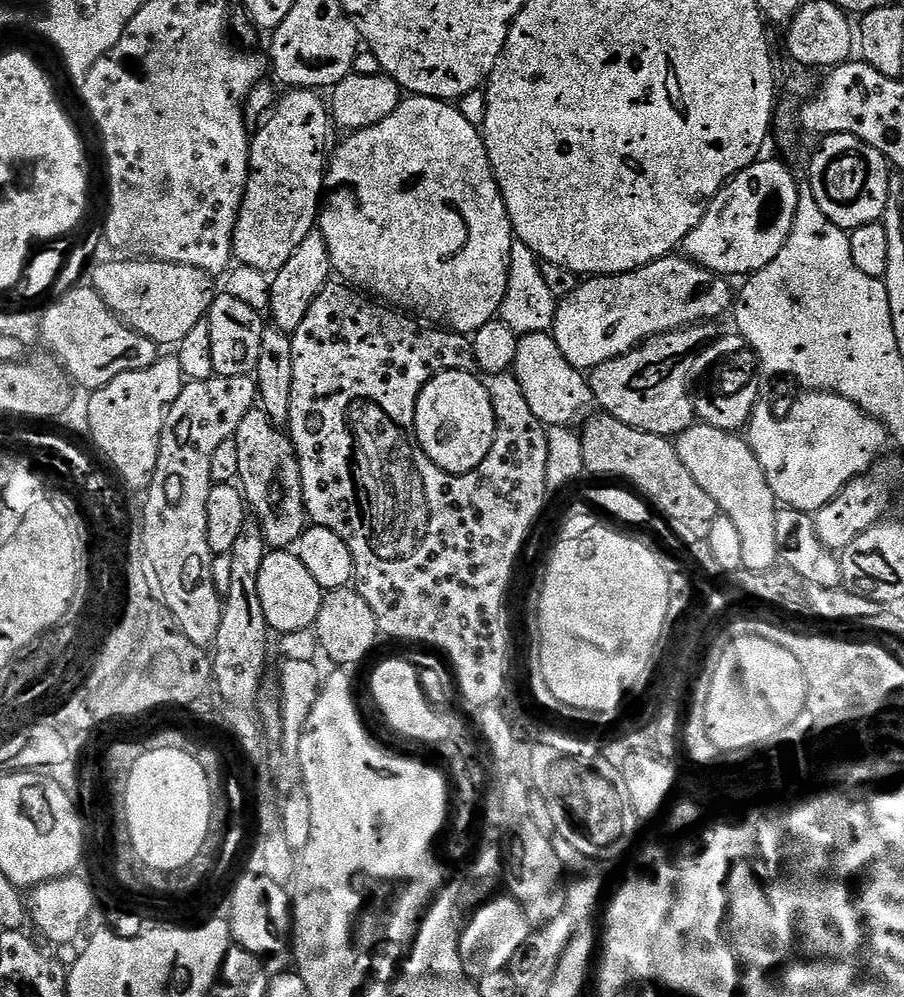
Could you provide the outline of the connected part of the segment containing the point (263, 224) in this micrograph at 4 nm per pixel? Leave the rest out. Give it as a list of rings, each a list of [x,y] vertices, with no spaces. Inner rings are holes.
[[[293,88],[285,93],[280,105],[273,110],[272,117],[257,132],[255,129],[251,137],[248,181],[232,239],[232,254],[239,263],[269,274],[282,270],[282,266],[290,262],[290,254],[302,246],[302,238],[317,227],[322,197],[326,192],[326,161],[330,156],[330,108],[325,97],[323,100],[320,97],[323,95],[311,88]]]

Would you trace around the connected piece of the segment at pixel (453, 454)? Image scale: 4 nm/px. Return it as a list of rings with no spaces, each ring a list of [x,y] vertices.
[[[449,368],[437,371],[424,384],[415,406],[416,440],[423,452],[439,469],[460,474],[476,469],[490,452],[497,432],[496,415],[487,383],[474,376],[469,369]]]

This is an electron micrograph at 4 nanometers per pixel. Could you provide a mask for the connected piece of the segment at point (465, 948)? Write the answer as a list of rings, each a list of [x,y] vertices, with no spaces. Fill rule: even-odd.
[[[507,894],[493,896],[469,916],[472,917],[469,918],[468,925],[465,928],[463,925],[460,932],[460,953],[462,954],[462,966],[473,978],[507,968],[518,946],[522,946],[522,942],[526,942],[526,938],[534,930],[534,925],[526,918],[520,903]]]

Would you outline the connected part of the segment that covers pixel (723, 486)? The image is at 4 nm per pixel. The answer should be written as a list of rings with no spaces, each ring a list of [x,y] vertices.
[[[693,422],[691,426],[675,437],[674,443],[678,458],[682,458],[682,466],[690,470],[694,482],[714,498],[717,509],[734,522],[738,530],[738,539],[742,541],[742,562],[749,571],[764,571],[767,567],[775,567],[780,551],[778,550],[778,533],[774,530],[774,522],[778,511],[776,495],[770,490],[770,482],[766,482],[766,474],[758,462],[758,458],[750,450],[747,439],[735,436],[735,431],[716,428],[713,424]]]

